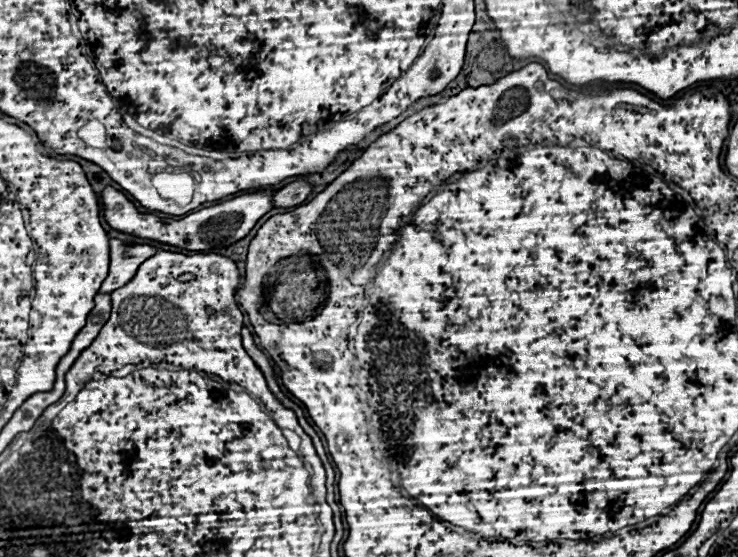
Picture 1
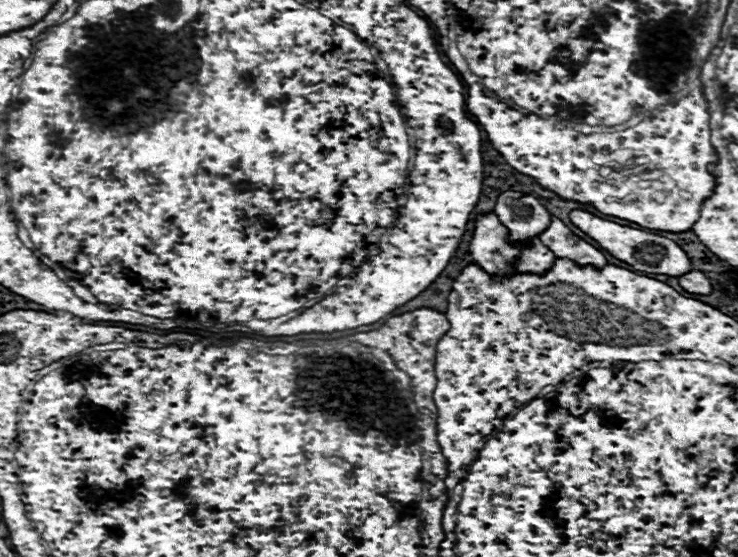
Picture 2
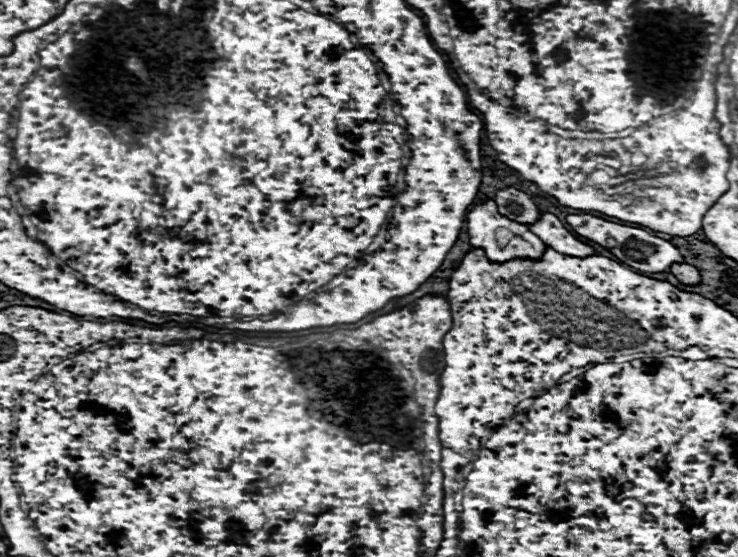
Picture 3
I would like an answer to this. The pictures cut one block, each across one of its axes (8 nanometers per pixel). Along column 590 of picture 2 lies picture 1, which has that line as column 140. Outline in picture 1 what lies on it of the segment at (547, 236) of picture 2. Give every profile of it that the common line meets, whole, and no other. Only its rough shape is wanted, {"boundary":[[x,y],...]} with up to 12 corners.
{"boundary":[[110,240],[112,272],[100,294],[112,294],[156,254],[148,244]]}

